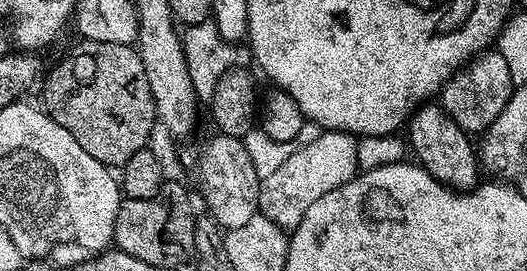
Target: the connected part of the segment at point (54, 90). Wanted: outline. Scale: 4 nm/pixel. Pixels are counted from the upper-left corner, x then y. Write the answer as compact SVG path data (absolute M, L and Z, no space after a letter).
M130 43L80 44L72 55L46 72L41 107L61 129L69 129L89 157L97 157L108 169L119 169L133 153L148 146L147 138L157 127L149 77L138 50Z

